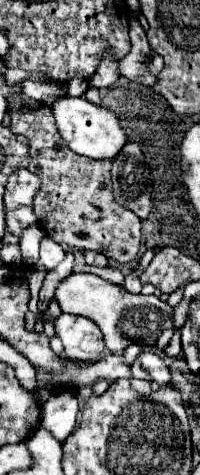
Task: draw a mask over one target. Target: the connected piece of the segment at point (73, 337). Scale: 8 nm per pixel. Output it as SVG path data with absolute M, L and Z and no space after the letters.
M60 314L54 320L54 330L64 344L64 352L70 362L88 364L104 352L100 328L84 316Z

